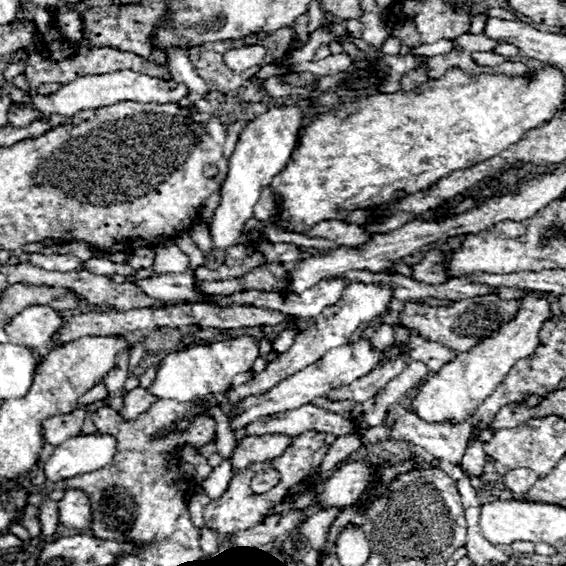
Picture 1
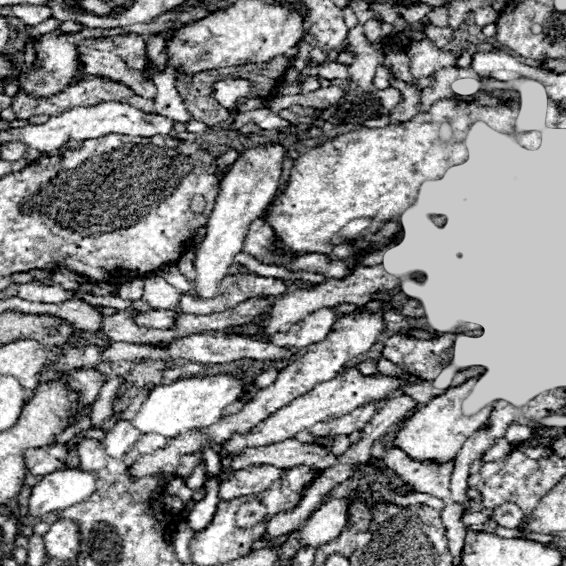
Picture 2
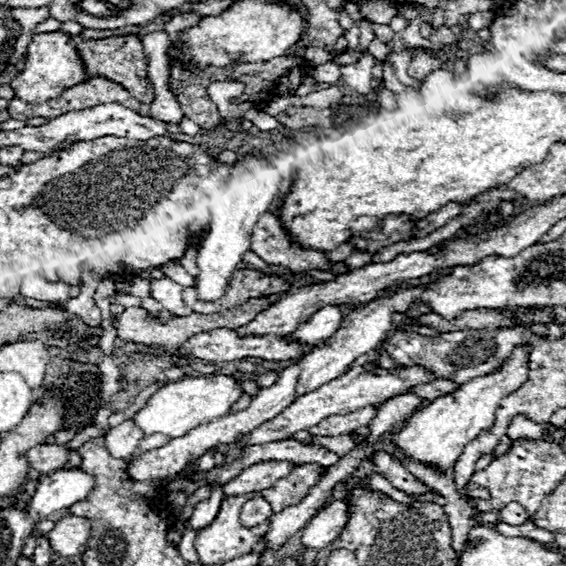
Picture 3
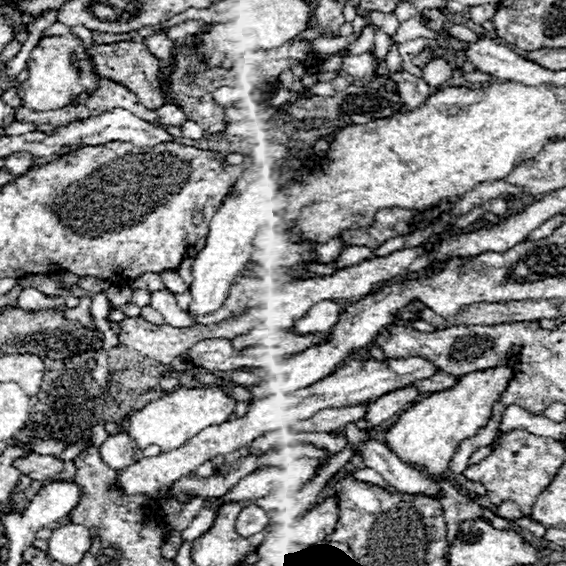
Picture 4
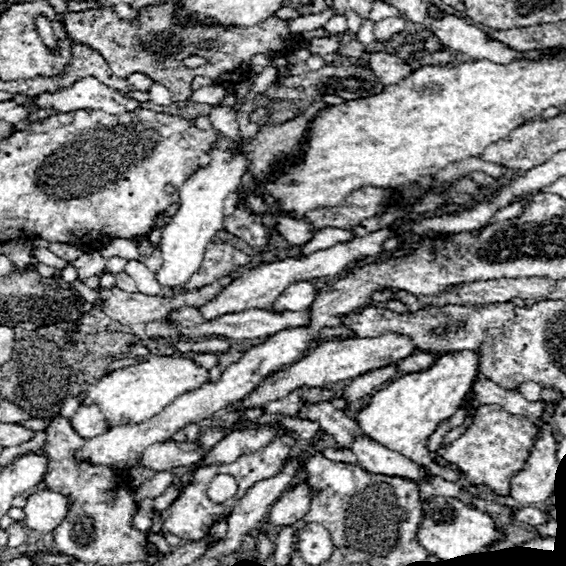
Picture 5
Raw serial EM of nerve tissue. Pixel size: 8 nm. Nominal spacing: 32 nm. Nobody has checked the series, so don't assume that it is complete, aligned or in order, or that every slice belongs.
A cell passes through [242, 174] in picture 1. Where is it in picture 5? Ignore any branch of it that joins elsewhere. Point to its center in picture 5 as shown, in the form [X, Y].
[200, 219]

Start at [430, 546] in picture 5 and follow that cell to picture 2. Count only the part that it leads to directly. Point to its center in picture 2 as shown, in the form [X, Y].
[486, 557]

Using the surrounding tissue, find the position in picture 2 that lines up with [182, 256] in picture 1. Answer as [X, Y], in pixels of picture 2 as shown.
[169, 289]

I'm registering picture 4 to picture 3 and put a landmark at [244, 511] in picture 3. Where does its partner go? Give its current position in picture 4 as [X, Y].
[240, 520]

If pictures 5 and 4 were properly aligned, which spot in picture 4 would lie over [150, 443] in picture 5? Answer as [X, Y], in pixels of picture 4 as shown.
[178, 475]

